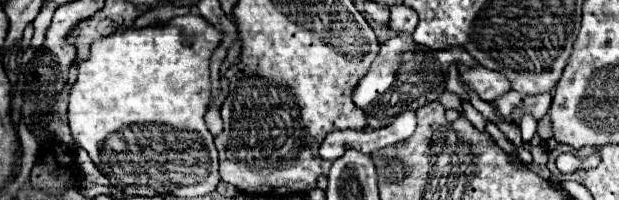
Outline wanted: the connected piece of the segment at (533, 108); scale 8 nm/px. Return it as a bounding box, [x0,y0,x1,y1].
[512,91,552,121]

